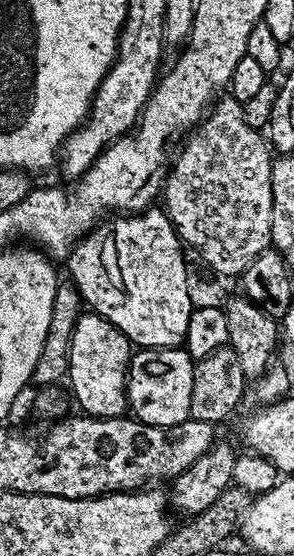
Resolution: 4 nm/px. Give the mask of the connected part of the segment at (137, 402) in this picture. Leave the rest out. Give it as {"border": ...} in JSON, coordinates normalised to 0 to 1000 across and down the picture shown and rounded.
{"border":[[[486,626],[469,633],[449,635],[446,655],[432,660],[432,728],[442,743],[473,757],[510,766],[599,766],[636,757],[650,750],[650,714],[656,712],[656,676],[663,674],[667,646],[653,644],[622,626]]]}

